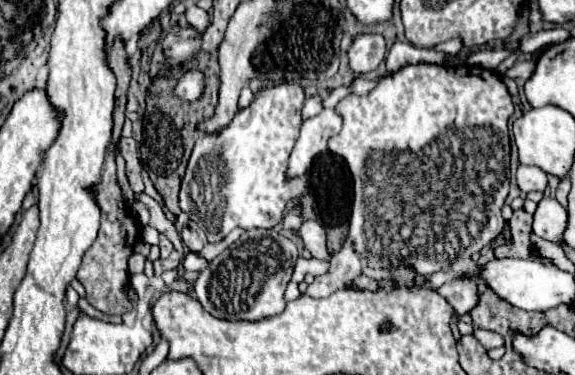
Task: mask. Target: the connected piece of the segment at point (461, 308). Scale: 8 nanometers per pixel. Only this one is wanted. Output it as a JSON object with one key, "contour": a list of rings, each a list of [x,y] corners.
{"contour":[[[460,277],[438,287],[438,293],[456,309],[458,315],[464,315],[464,313],[470,313],[470,309],[478,303],[476,285],[478,283],[474,279]]]}

